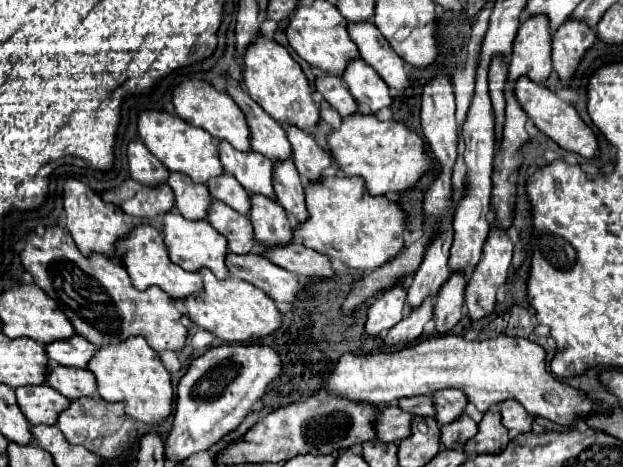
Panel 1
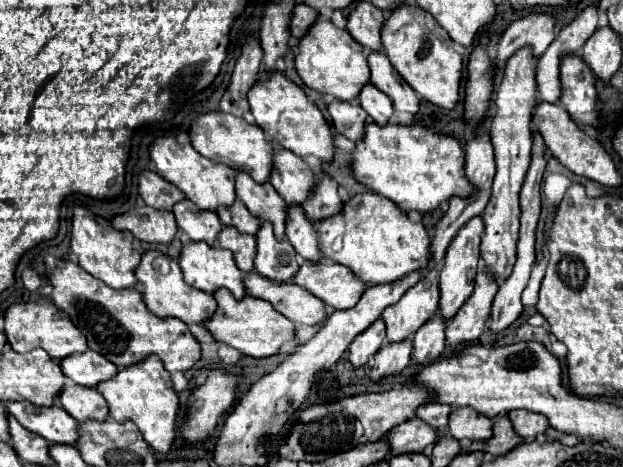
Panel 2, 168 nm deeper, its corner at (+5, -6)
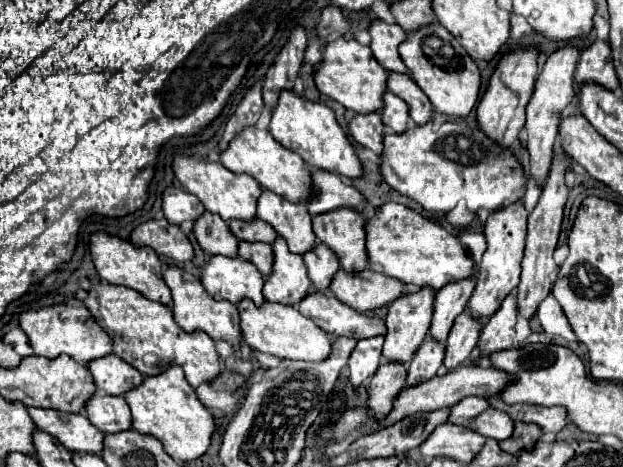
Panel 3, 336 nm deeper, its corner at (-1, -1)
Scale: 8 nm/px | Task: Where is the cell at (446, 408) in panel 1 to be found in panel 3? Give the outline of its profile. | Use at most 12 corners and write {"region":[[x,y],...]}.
{"region":[[488,408],[468,428],[486,438],[512,436],[512,418]]}

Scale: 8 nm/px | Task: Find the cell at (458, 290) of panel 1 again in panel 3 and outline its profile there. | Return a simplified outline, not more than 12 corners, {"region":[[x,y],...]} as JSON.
{"region":[[426,336],[408,364],[408,386],[430,380],[444,360],[444,342]]}

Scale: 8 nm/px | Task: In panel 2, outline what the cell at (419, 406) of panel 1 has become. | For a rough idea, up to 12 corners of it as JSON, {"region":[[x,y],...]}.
{"region":[[442,403],[418,407],[418,419],[446,429],[452,407]]}

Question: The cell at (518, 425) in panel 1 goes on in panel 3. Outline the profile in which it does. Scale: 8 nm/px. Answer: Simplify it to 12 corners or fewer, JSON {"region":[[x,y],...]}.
{"region":[[526,406],[524,422],[534,422],[542,432],[560,432],[566,410],[560,406]]}

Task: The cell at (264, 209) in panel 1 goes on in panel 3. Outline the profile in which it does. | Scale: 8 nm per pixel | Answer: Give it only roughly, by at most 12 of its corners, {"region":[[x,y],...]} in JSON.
{"region":[[284,238],[272,244],[274,266],[264,298],[296,304],[310,290],[300,254]]}

